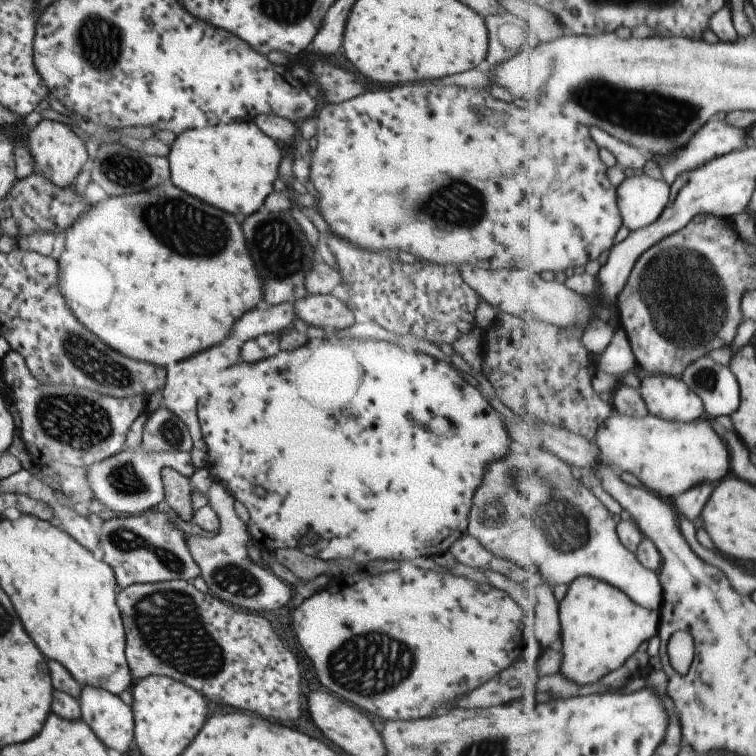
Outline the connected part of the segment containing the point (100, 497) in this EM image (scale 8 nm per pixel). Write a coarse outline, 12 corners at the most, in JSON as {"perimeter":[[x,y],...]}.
{"perimeter":[[124,448],[85,466],[98,502],[136,515],[163,504],[163,467],[188,479],[188,452]]}

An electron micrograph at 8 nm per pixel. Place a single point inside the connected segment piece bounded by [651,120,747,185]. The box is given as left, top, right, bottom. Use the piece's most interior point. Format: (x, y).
(717, 138)

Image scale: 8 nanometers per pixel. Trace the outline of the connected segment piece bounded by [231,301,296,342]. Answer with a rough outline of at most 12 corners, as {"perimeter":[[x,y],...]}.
{"perimeter":[[292,302],[245,312],[231,336],[278,335],[295,318]]}

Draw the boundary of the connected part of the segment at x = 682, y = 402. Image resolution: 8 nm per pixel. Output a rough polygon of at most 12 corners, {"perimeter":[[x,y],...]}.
{"perimeter":[[650,375],[640,393],[648,411],[688,423],[704,400],[680,377]]}

